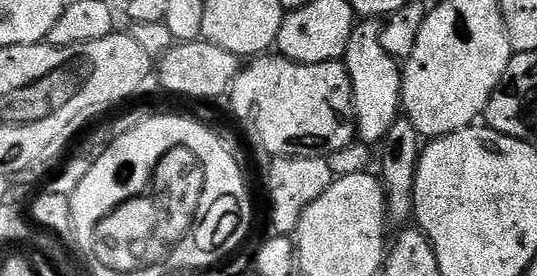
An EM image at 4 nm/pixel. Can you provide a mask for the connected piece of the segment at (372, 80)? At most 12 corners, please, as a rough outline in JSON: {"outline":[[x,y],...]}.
{"outline":[[379,19],[358,22],[343,64],[356,136],[377,145],[401,111],[402,68]]}

